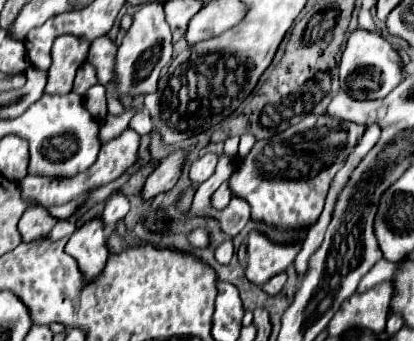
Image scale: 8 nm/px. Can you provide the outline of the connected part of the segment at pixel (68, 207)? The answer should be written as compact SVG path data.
M76 197L72 201L68 201L66 205L58 205L58 207L48 207L48 213L54 217L54 219L70 219L78 207L84 203L84 197Z

